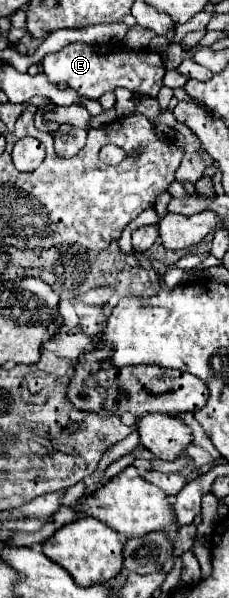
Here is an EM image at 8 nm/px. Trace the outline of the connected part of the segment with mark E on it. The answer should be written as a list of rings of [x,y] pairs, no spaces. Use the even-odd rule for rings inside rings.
[[[66,45],[58,53],[50,53],[42,61],[44,75],[48,77],[50,83],[58,87],[70,87],[78,91],[80,95],[88,99],[100,99],[106,91],[114,91],[116,87],[126,87],[132,93],[146,95],[146,97],[156,97],[160,87],[162,87],[162,77],[164,77],[164,67],[162,59],[158,53],[152,53],[148,49],[138,49],[130,51],[124,45]]]

